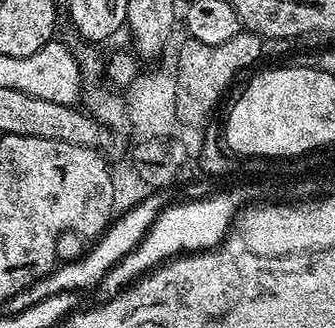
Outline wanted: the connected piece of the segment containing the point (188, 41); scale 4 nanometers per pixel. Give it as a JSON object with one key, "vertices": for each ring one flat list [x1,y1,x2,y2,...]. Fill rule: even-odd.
{"vertices":[[243,29,235,37,231,37,231,41,223,41,223,45,203,45,191,38,186,38,184,42,177,55,175,105,181,122,200,128,201,122,216,109,221,94,228,89,237,70,251,66,260,57,263,39,253,31]]}

